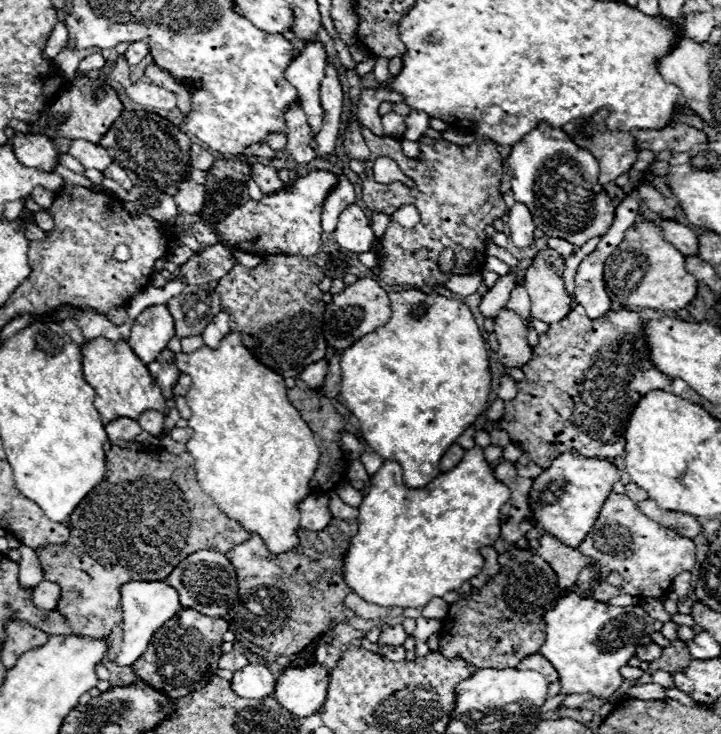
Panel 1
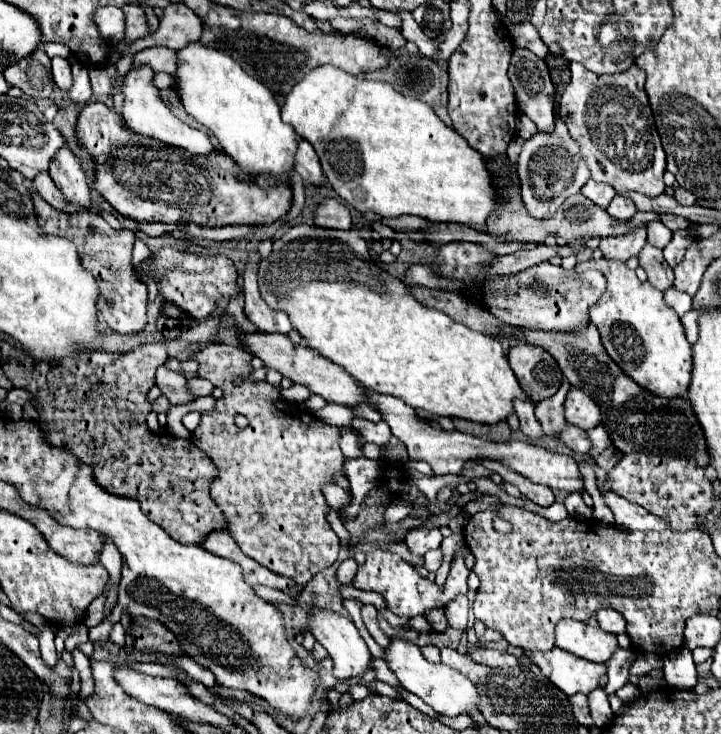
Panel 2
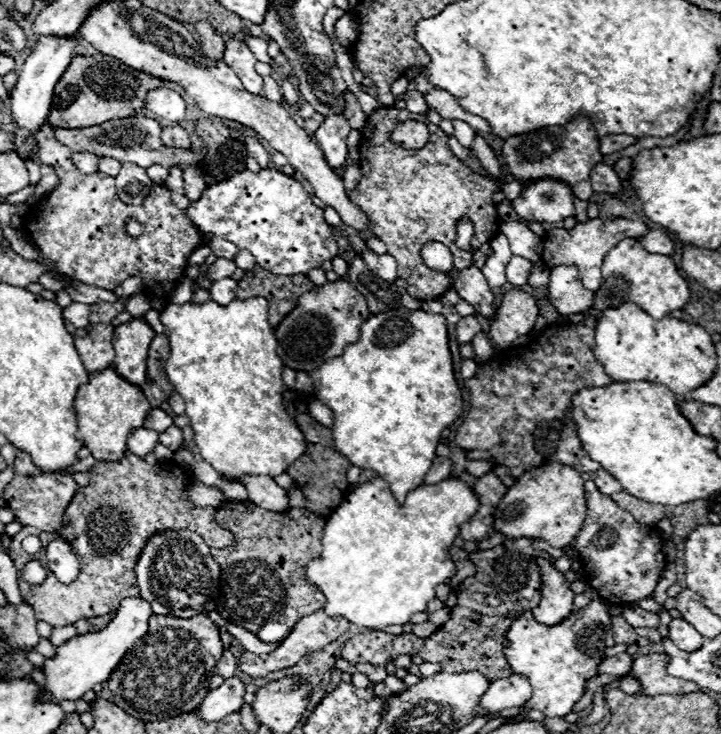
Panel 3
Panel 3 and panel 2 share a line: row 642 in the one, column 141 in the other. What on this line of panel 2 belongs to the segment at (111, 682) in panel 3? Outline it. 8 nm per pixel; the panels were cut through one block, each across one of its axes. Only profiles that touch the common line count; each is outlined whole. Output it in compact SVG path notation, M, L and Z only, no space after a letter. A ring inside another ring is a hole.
M102 102L86 104L86 108L80 110L76 122L76 138L78 144L86 148L86 152L96 162L94 188L106 198L106 202L116 212L136 222L192 222L198 226L266 226L284 218L292 206L292 188L288 184L276 184L276 180L268 180L268 176L244 180L244 172L240 172L240 168L236 168L236 162L230 156L224 156L222 152L212 152L212 156L188 156L188 152L184 152L182 148L168 148L168 144L148 140L148 136L136 136L136 132L132 132L124 124L124 120Z

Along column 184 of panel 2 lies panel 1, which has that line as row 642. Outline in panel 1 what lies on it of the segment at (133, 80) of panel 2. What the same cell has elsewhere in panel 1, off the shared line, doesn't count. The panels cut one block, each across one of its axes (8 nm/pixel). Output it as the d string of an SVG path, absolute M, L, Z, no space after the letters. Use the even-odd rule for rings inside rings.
M132 580L122 586L122 630L124 630L124 642L122 650L116 656L116 664L120 666L130 666L134 664L148 648L154 632L168 620L172 620L180 610L180 598L174 586L170 586L166 580L156 580L156 582L140 582Z

